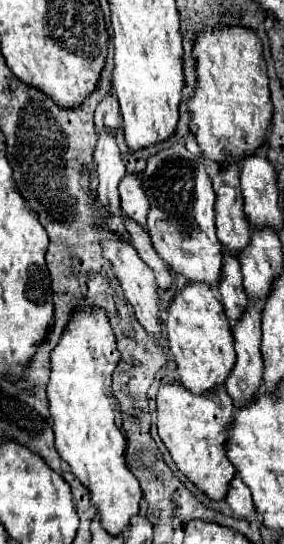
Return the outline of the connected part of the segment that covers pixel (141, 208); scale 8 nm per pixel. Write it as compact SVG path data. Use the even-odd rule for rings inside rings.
M126 175L120 185L120 197L122 197L122 211L132 221L140 223L146 229L146 217L150 211L150 203L146 193L142 191L140 181L134 175Z

